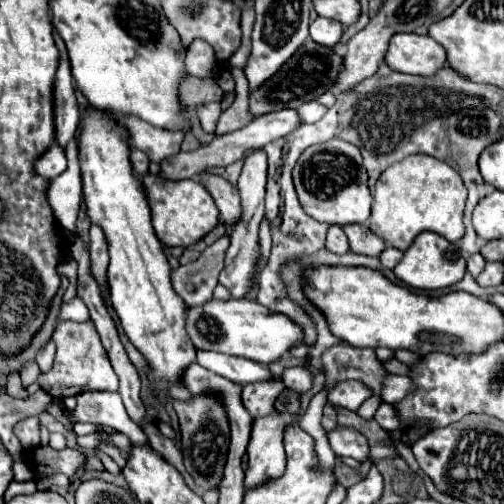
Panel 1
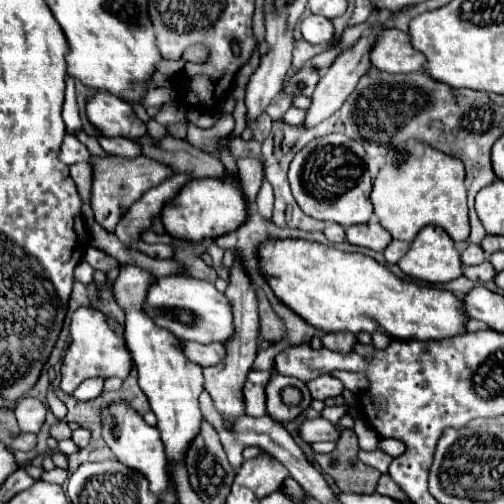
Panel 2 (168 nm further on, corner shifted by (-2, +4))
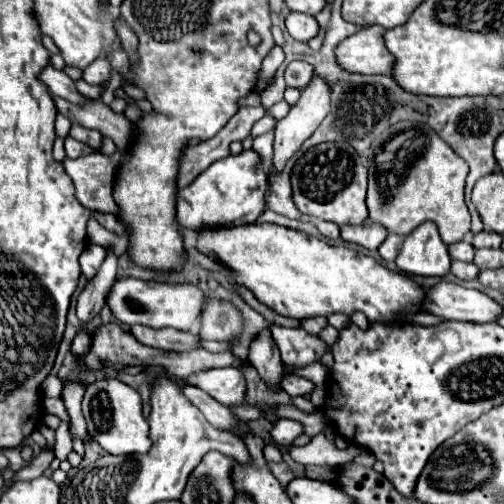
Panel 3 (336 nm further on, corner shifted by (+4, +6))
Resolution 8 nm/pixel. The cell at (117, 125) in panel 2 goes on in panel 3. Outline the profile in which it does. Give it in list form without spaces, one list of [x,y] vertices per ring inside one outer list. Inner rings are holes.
[[[47,66],[47,68],[41,72],[39,78],[45,80],[45,84],[51,88],[51,92],[53,92],[55,96],[61,96],[61,98],[69,100],[71,104],[83,104],[83,102],[87,104],[87,102],[89,102],[89,98],[85,98],[83,94],[77,92],[75,82],[73,82],[65,72],[55,70],[53,66]]]

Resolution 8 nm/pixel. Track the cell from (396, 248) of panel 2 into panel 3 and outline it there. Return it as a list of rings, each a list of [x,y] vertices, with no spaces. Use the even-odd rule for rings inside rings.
[[[389,234],[385,238],[385,242],[379,246],[379,256],[383,260],[395,260],[399,250],[401,250],[401,246],[403,246],[403,238],[397,236],[397,234]]]

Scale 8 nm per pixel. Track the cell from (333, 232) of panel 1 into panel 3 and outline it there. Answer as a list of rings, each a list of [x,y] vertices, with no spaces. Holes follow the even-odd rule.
[[[317,220],[315,224],[317,224],[317,228],[319,228],[319,232],[321,232],[323,236],[327,236],[327,238],[331,238],[331,240],[337,240],[337,238],[339,238],[339,226],[337,226],[337,224],[325,222],[325,220]]]

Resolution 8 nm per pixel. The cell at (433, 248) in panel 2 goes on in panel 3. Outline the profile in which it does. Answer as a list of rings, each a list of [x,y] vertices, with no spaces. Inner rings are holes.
[[[423,222],[407,234],[395,264],[407,274],[445,276],[451,268],[451,256],[447,244],[437,232],[437,226],[433,222]]]

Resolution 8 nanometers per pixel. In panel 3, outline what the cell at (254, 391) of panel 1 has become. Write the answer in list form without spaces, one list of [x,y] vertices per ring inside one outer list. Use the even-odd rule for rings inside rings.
[[[237,366],[229,368],[213,368],[209,372],[197,372],[197,376],[189,376],[187,384],[199,386],[205,390],[209,396],[219,400],[221,404],[235,408],[245,404],[245,392],[247,392],[247,382]]]

